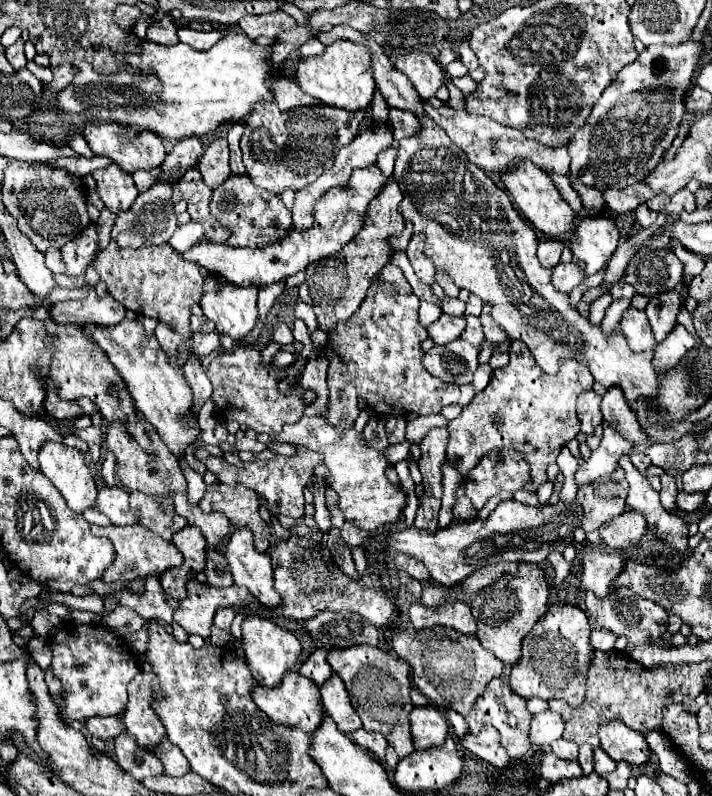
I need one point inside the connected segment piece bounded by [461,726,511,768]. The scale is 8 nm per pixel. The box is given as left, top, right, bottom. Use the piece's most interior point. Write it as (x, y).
(485, 745)

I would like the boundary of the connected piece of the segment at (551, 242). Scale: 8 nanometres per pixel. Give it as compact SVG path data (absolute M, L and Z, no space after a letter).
M543 238L543 240L539 242L539 252L537 252L537 256L539 256L539 260L541 260L543 266L553 268L553 266L559 264L559 256L561 256L563 248L565 248L565 242L563 242L563 240Z

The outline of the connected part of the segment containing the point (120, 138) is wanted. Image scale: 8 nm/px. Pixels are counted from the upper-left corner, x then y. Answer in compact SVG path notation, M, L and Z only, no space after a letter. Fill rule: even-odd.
M91 122L91 124L85 124L81 134L85 136L89 148L97 156L111 158L119 168L123 168L129 174L137 170L151 170L161 166L167 154L161 138L155 132L137 132L135 128L127 128L125 124L119 124L119 122L101 122L101 124Z

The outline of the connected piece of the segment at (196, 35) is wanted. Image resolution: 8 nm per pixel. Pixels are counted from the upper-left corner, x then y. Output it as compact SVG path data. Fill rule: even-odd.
M181 28L177 34L179 34L179 40L183 44L189 44L195 50L209 50L215 42L219 42L223 38L223 34L219 30L197 32L197 30L191 30L191 28Z

